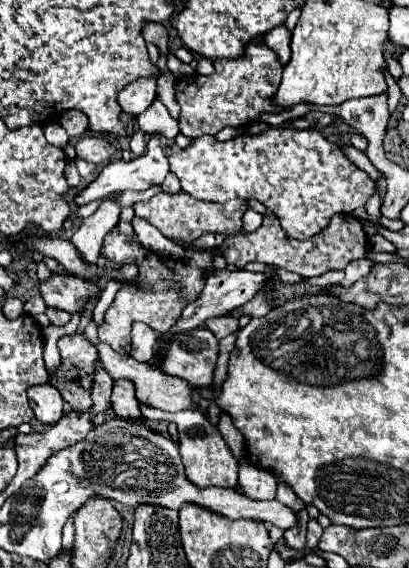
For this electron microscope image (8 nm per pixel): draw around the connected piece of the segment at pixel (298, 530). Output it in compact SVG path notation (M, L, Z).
M303 509L301 513L297 513L297 525L295 525L293 529L287 529L287 531L283 533L283 539L287 541L285 547L289 547L289 549L297 549L297 551L301 551L301 549L305 547L307 521L309 521L309 517L307 517L307 511L305 511L305 509Z

